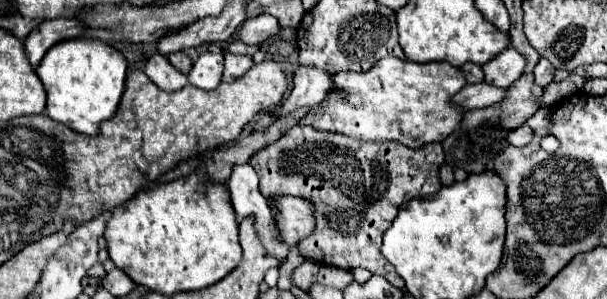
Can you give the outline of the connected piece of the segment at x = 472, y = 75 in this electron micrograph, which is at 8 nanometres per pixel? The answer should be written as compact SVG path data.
M465 63L461 69L463 69L463 73L465 73L465 77L467 77L469 83L479 83L479 81L485 79L485 73L483 73L483 67L481 65Z

